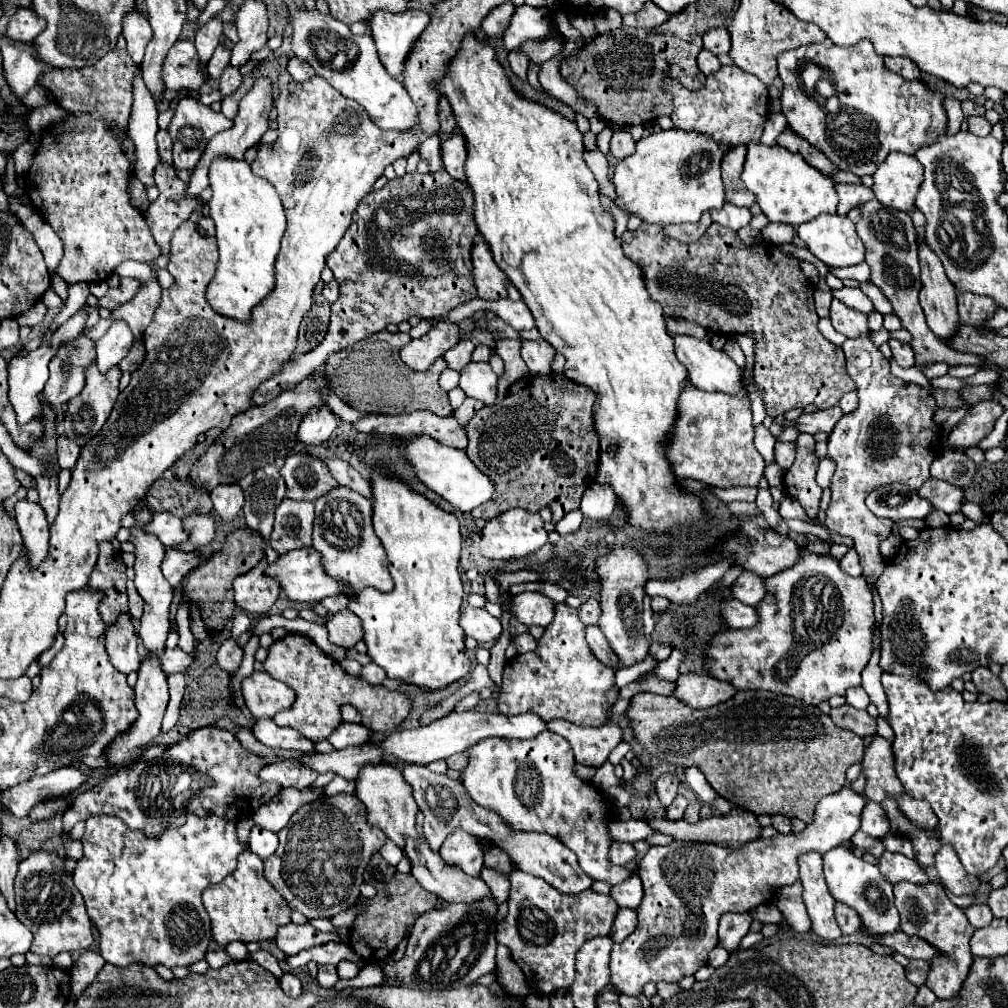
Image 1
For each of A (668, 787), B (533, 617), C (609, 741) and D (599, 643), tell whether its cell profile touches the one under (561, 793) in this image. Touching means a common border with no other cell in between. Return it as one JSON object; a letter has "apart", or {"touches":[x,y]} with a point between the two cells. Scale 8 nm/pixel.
{"A":"apart","B":"apart","C":{"touches":[568,743]},"D":"apart"}

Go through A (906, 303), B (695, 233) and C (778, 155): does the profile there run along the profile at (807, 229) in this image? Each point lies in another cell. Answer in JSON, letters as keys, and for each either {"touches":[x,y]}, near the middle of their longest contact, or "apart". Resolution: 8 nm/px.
{"A":{"touches":[858,236]},"B":"apart","C":{"touches":[814,218]}}

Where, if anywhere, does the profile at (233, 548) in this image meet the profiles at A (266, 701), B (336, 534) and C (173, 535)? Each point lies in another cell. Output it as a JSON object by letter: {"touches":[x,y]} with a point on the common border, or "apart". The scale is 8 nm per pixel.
{"A":"apart","B":"apart","C":"apart"}

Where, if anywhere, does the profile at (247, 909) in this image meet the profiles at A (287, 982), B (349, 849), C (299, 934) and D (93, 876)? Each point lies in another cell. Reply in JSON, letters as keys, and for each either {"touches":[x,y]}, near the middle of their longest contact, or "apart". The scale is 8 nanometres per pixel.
{"A":"apart","B":{"touches":[274,887]},"C":{"touches":[281,927]},"D":{"touches":[214,884]}}

